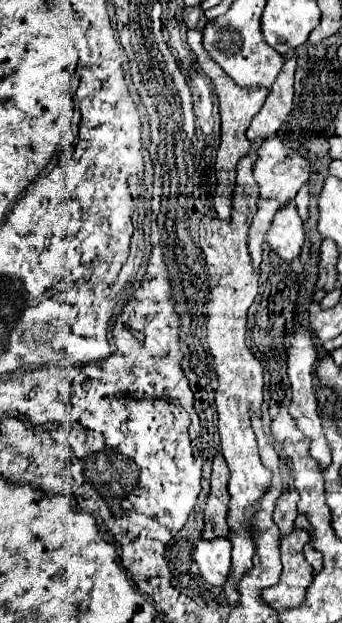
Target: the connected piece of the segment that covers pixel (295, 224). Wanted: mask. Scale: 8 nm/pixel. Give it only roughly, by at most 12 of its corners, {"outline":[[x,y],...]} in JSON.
{"outline":[[293,200],[275,214],[265,242],[287,262],[305,232]]}

